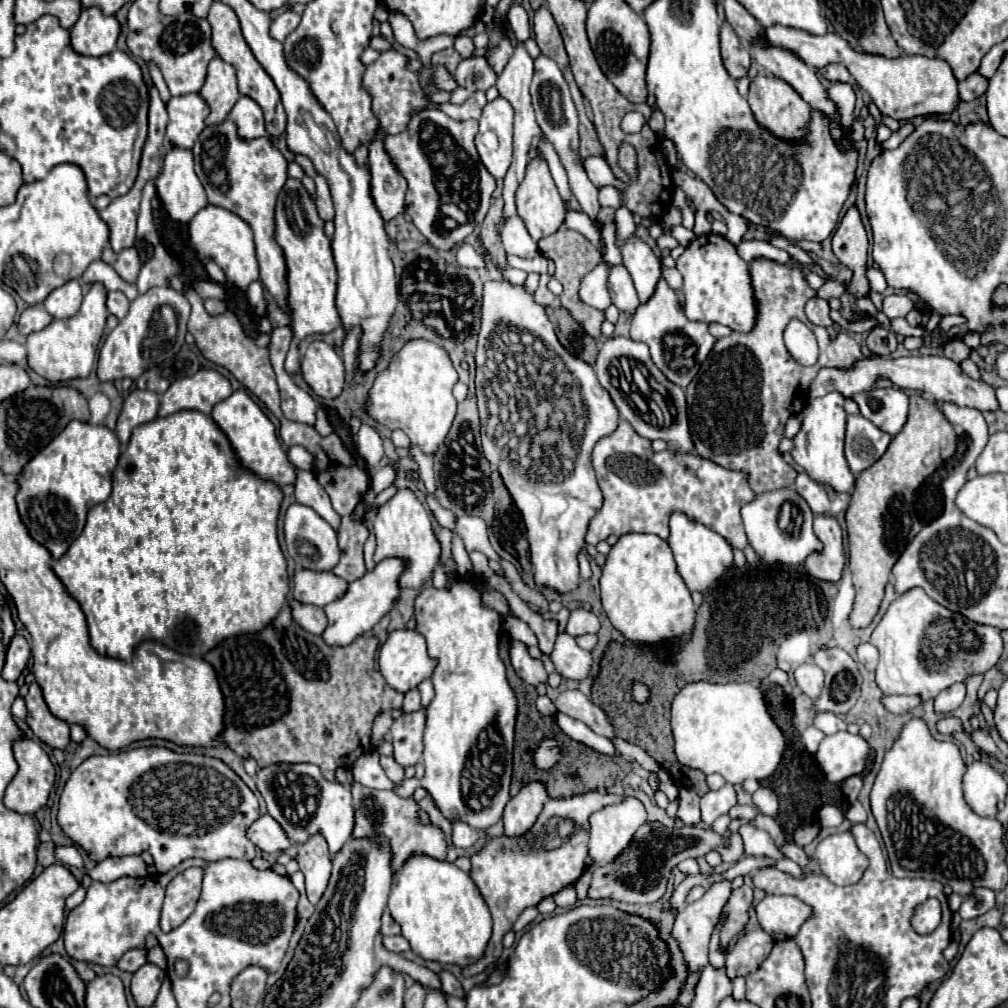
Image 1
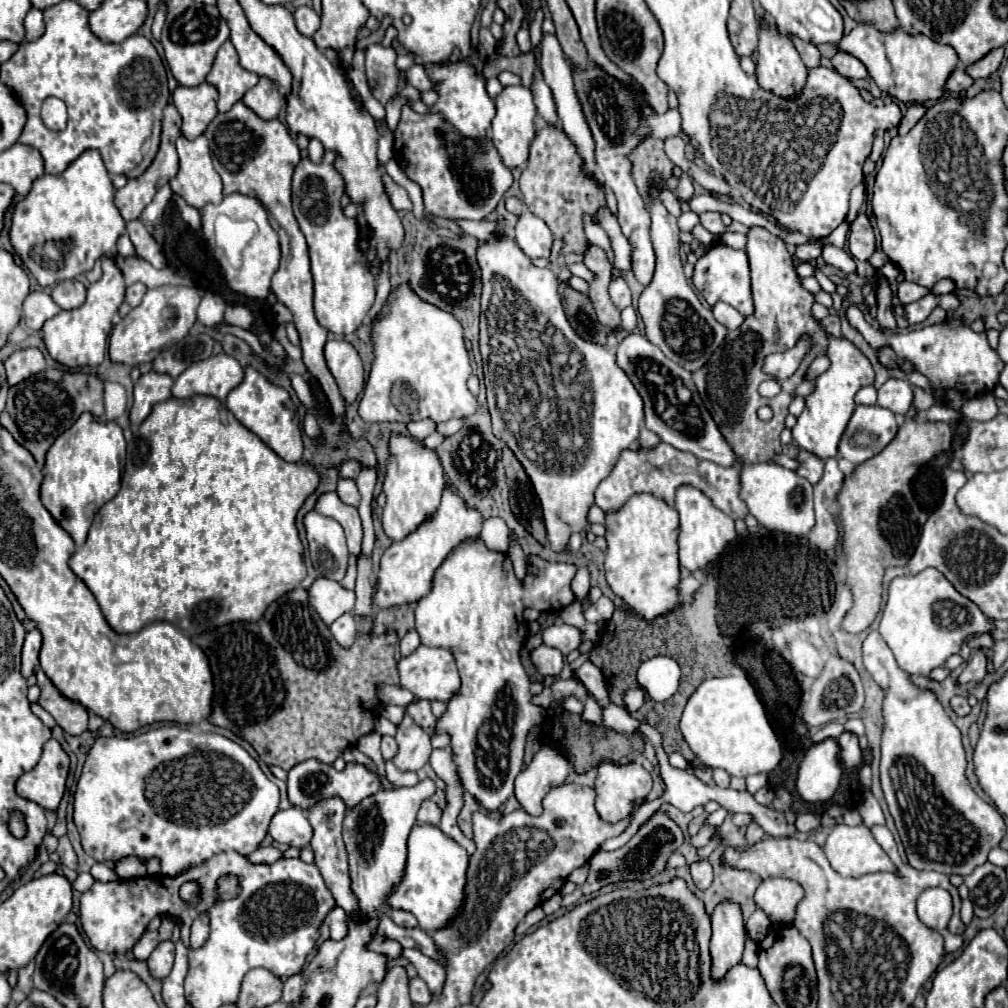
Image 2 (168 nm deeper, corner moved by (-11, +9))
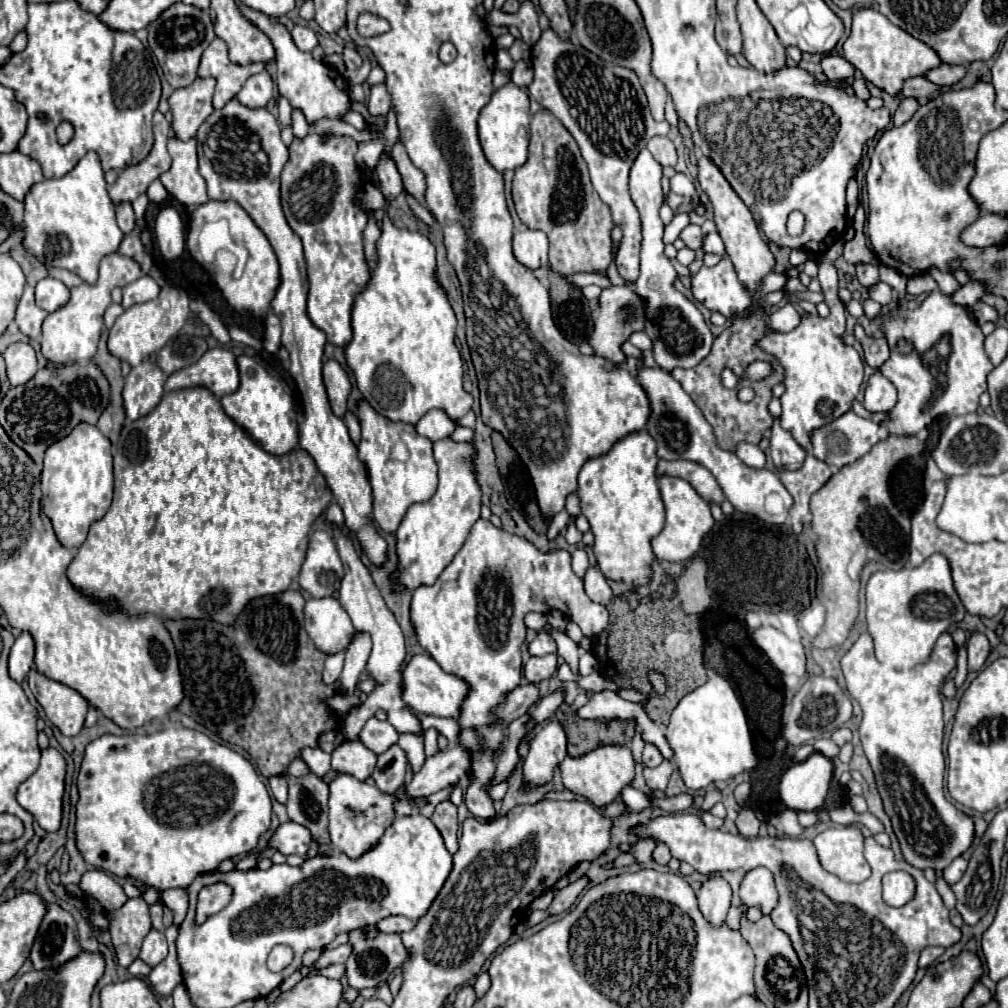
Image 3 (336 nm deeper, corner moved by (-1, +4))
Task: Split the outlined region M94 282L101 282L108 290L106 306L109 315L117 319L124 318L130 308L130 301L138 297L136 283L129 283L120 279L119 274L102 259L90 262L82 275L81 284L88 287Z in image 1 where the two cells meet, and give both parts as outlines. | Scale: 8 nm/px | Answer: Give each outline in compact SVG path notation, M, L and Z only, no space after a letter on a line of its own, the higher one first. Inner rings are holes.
M102 259L90 262L82 275L81 284L83 286L88 287L93 285L94 282L101 282L108 291L124 292L129 301L135 300L139 295L136 283L129 283L120 279L119 274L112 268L112 265L107 264Z
M108 291L106 306L109 315L114 315L117 319L124 318L130 308L130 301L124 292Z

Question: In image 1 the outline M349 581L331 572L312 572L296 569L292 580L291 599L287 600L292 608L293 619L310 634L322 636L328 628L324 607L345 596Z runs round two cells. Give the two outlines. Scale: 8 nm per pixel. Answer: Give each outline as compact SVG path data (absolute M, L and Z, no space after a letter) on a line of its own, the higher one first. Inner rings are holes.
M296 569L292 580L291 598L297 603L310 604L312 607L324 608L348 592L349 581L331 572L312 572Z
M294 598L287 600L287 604L292 608L293 619L310 634L322 636L325 629L328 628L328 619L324 608L297 603Z

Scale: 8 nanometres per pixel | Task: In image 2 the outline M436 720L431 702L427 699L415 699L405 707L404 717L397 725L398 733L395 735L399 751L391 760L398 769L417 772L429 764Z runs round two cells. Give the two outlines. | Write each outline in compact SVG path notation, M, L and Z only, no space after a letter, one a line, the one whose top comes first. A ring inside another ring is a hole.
M415 699L405 707L405 714L410 715L430 736L435 735L437 717L432 713L431 702L427 699Z
M404 714L397 728L395 739L399 751L391 762L394 762L400 770L417 772L429 764L433 751L432 736L407 714Z

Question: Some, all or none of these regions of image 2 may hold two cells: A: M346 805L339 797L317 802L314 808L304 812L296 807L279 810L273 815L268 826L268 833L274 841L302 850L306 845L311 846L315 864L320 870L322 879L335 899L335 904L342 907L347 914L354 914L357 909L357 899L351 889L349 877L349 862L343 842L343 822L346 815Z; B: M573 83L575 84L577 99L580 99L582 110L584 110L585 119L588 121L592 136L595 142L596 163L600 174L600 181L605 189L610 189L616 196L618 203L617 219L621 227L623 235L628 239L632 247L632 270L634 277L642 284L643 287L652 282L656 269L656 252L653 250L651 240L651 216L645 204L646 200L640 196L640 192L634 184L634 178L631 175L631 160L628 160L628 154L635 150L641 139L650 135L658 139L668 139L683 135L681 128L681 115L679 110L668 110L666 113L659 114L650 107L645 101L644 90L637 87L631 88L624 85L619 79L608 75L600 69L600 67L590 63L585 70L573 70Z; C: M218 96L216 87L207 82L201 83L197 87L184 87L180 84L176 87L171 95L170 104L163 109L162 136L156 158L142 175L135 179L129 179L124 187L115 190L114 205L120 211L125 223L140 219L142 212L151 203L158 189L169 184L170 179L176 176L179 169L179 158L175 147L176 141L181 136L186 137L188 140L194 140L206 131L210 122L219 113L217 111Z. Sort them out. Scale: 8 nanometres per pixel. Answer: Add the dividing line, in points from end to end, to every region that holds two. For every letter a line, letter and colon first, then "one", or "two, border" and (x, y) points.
A: two, border (306, 812), (305, 816), (312, 829), (309, 844)
B: one
C: two, border (170, 103), (177, 109), (181, 117), (181, 135)

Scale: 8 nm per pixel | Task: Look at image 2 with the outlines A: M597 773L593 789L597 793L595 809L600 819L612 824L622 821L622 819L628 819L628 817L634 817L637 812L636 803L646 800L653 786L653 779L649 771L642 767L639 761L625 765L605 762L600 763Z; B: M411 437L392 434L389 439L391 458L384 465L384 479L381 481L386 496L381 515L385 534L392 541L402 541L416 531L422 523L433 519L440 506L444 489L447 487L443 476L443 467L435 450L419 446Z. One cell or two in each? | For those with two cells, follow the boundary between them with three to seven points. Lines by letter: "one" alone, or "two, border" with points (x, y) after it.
A: one
B: one

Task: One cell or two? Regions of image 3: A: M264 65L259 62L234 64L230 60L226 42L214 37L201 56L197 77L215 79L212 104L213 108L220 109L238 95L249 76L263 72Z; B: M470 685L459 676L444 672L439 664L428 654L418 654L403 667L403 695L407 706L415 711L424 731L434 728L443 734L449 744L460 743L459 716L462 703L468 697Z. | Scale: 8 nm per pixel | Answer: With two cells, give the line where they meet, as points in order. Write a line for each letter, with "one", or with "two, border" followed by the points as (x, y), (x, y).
A: one
B: two, border (416, 713), (450, 717), (456, 720)

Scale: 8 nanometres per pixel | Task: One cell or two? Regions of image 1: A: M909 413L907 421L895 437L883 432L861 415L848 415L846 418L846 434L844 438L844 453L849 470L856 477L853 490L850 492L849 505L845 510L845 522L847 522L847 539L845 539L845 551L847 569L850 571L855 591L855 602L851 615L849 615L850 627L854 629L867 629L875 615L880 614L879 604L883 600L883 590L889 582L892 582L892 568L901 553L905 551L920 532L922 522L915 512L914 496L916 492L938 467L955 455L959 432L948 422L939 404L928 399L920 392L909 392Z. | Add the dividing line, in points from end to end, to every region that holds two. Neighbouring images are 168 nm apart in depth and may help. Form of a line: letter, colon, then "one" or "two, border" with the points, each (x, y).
A: two, border (891, 438), (886, 450), (872, 464), (855, 476)

